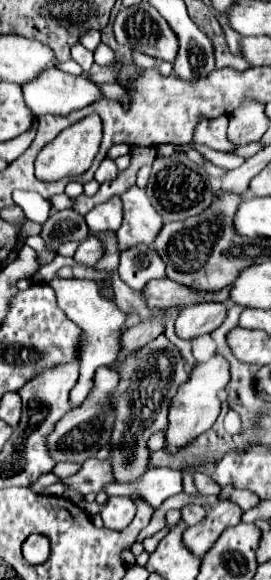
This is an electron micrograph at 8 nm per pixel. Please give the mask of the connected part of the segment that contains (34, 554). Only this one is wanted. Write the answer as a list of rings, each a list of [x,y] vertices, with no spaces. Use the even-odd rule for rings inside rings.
[[[31,534],[23,542],[23,556],[33,564],[45,562],[49,558],[49,540],[41,534]]]

